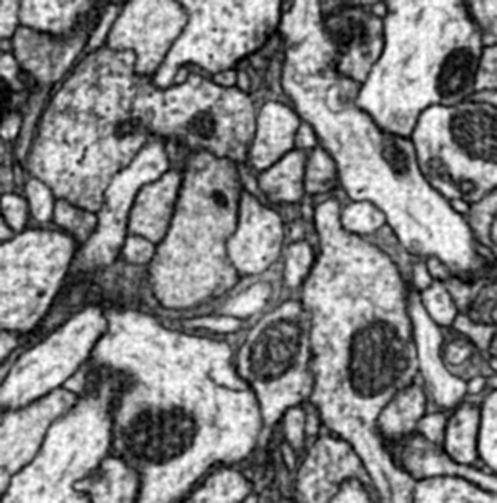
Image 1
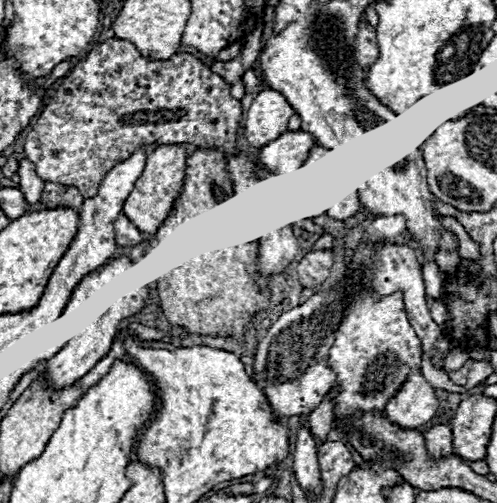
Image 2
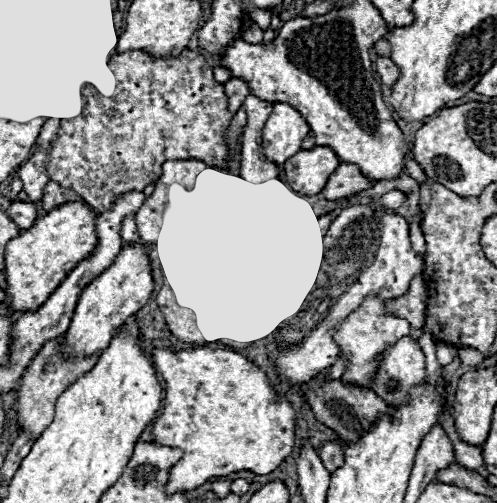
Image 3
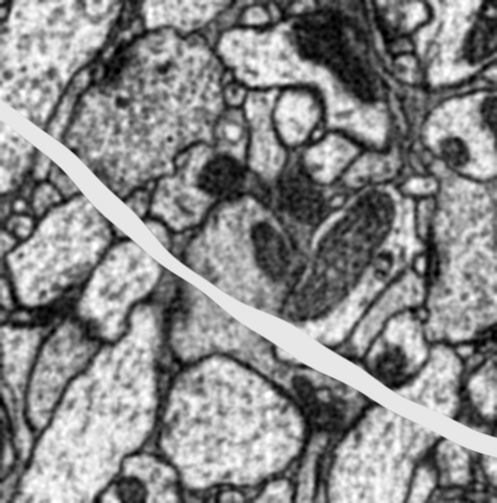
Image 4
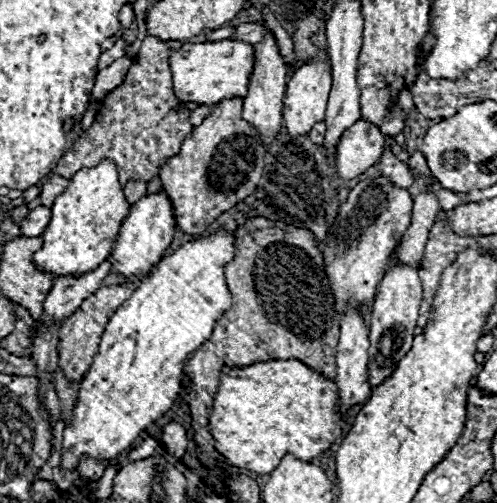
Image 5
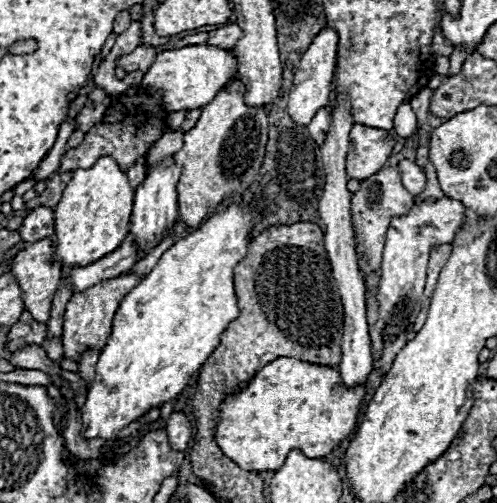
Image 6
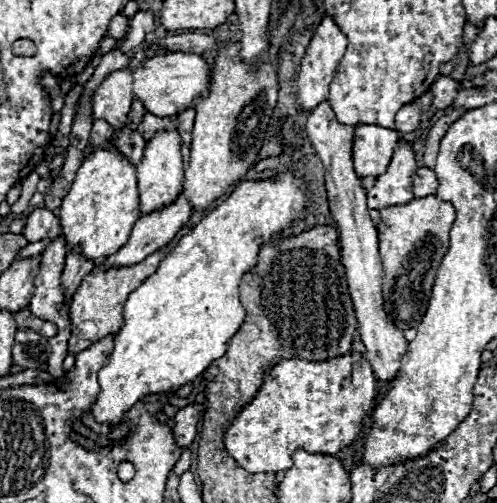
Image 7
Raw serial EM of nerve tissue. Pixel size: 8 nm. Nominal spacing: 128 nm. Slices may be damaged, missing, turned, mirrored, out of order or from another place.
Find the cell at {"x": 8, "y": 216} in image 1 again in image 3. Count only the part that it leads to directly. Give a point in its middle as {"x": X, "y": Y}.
{"x": 24, "y": 214}

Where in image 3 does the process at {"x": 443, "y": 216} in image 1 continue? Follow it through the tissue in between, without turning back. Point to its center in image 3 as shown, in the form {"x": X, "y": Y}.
{"x": 321, "y": 66}

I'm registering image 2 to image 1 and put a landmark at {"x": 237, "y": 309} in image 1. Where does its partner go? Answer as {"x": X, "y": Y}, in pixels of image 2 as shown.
{"x": 244, "y": 320}

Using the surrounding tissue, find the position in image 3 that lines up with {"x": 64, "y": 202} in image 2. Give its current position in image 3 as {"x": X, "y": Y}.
{"x": 71, "y": 213}

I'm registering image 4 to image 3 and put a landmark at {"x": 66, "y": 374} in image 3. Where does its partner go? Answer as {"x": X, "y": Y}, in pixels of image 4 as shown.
{"x": 59, "y": 386}

